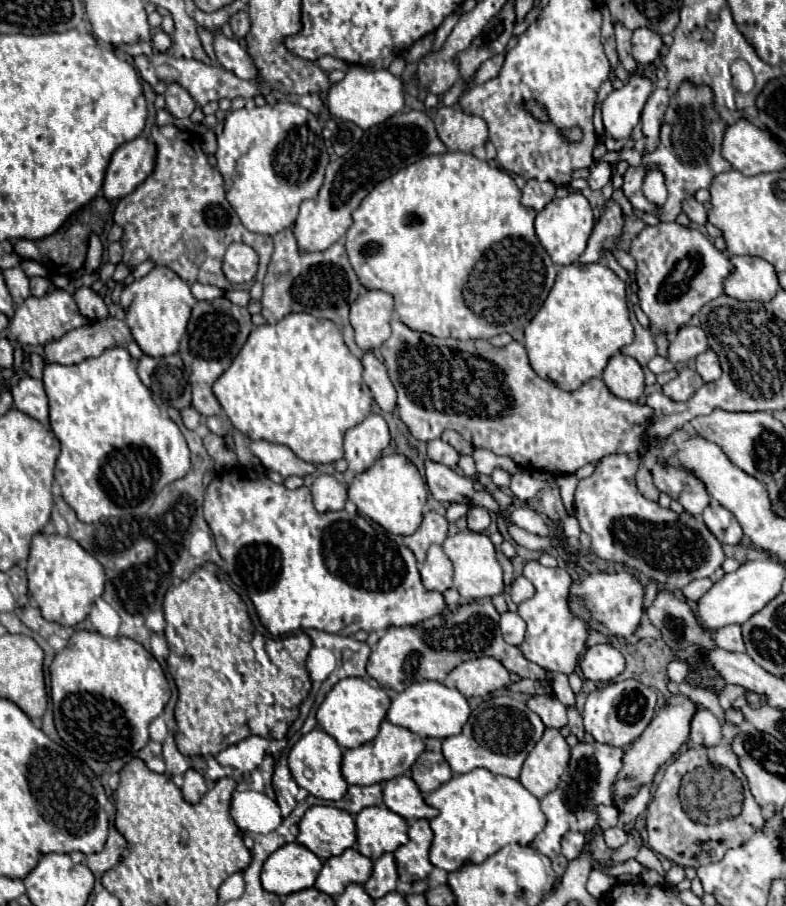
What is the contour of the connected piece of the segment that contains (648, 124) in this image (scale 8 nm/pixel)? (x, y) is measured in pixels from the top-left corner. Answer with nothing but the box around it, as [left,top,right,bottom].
[641,89,671,151]

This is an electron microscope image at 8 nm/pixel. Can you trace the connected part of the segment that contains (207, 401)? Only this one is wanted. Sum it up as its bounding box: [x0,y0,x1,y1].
[181,297,251,415]

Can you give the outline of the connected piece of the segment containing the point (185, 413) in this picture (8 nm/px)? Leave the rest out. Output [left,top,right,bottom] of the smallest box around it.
[181,407,201,429]

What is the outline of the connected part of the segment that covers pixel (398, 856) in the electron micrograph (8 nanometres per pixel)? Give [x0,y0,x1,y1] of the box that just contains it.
[393,819,433,883]

